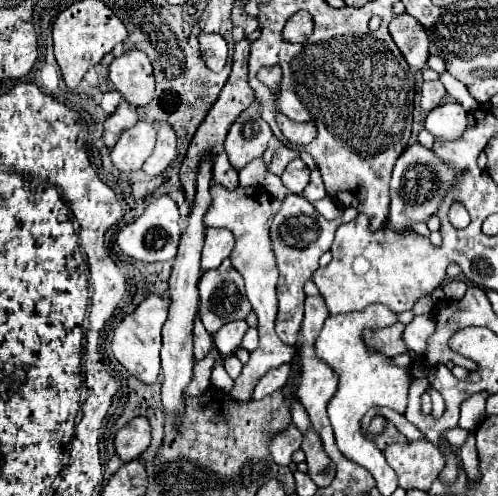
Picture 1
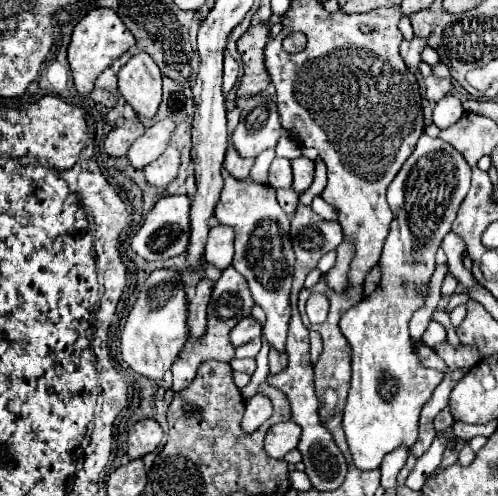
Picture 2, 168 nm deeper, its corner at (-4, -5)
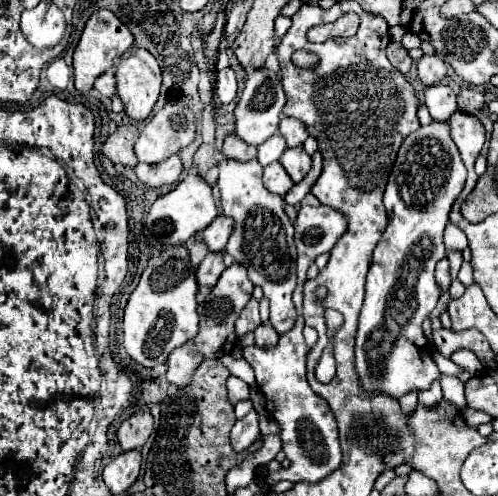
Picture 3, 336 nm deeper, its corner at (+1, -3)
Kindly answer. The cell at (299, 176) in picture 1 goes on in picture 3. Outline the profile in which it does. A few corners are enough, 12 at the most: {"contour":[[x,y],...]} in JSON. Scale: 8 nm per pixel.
{"contour":[[303,146],[285,148],[279,162],[293,182],[301,182],[311,168]]}

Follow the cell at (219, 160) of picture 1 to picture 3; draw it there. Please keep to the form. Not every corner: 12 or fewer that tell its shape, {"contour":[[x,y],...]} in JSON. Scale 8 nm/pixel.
{"contour":[[237,134],[223,142],[225,158],[247,162],[257,148],[247,146]]}

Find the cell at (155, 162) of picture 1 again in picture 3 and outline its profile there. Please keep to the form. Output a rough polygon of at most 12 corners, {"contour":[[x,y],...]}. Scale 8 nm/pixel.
{"contour":[[179,156],[159,164],[137,164],[137,178],[151,188],[175,184]]}

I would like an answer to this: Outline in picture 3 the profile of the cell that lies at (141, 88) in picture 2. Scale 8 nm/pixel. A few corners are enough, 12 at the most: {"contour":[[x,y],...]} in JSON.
{"contour":[[143,48],[117,64],[125,114],[141,122],[157,102],[161,68]]}

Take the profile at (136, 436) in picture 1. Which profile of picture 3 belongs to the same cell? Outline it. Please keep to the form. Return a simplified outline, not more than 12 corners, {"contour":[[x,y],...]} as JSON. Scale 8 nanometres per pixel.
{"contour":[[139,410],[119,426],[123,450],[135,450],[153,432],[151,414]]}

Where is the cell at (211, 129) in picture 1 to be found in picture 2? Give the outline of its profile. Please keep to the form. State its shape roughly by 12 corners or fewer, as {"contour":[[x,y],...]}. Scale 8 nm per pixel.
{"contour":[[252,24],[238,40],[244,76],[238,102],[268,84],[264,46],[268,26]]}

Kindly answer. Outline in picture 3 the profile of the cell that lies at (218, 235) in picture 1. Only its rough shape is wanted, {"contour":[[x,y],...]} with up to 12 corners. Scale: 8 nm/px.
{"contour":[[219,214],[205,230],[211,252],[223,252],[235,222]]}

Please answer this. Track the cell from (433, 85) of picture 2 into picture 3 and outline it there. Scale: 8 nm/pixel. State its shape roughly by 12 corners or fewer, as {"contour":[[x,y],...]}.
{"contour":[[423,54],[417,64],[425,86],[447,78],[441,54]]}

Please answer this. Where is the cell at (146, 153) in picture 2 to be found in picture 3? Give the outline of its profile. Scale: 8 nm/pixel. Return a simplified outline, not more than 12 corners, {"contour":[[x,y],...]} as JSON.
{"contour":[[167,104],[143,126],[137,160],[157,164],[195,140],[193,110]]}

